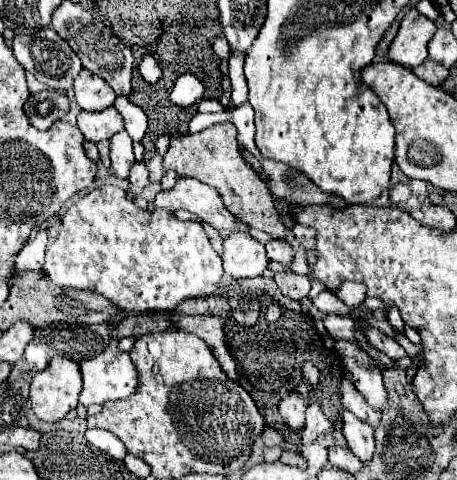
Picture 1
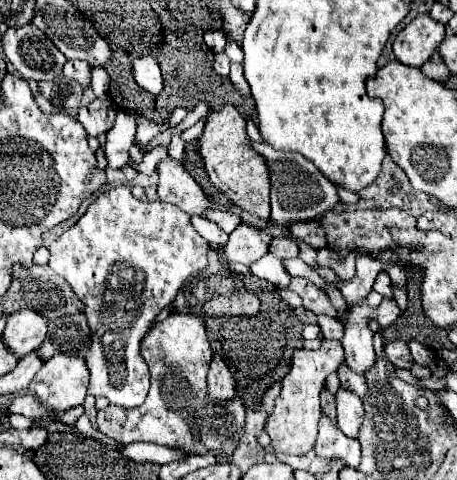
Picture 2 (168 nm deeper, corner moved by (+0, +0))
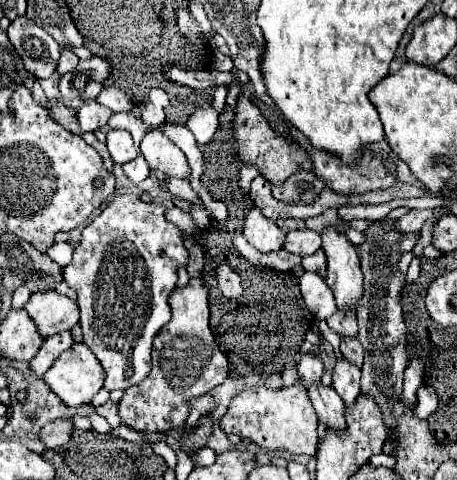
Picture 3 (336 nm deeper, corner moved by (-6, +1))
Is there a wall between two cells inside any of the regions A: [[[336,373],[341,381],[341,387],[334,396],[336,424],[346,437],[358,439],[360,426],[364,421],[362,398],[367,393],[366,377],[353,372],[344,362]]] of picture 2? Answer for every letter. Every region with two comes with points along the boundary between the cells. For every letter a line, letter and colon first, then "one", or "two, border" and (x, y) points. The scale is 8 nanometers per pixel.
A: two, border (341, 387), (347, 388), (361, 398)

